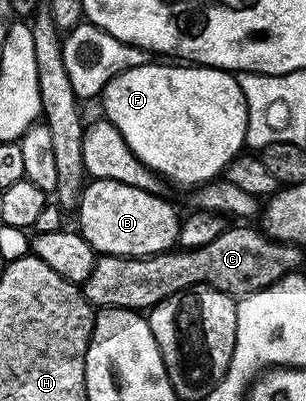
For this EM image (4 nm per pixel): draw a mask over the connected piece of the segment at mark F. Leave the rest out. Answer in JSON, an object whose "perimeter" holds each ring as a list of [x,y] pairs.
{"perimeter":[[[151,63],[149,65],[125,69],[120,75],[116,75],[106,84],[105,89],[100,94],[100,102],[102,101],[102,109],[106,112],[103,113],[105,120],[111,121],[118,128],[120,135],[124,135],[124,143],[128,143],[128,147],[132,147],[134,154],[147,167],[153,169],[159,177],[165,179],[167,182],[175,181],[178,185],[197,187],[206,184],[207,181],[221,178],[225,174],[226,168],[234,162],[234,158],[243,152],[246,145],[246,100],[238,86],[237,76],[233,72],[225,69],[211,69],[205,65],[196,65],[193,63],[174,64],[178,65],[157,65],[157,63]]]}

